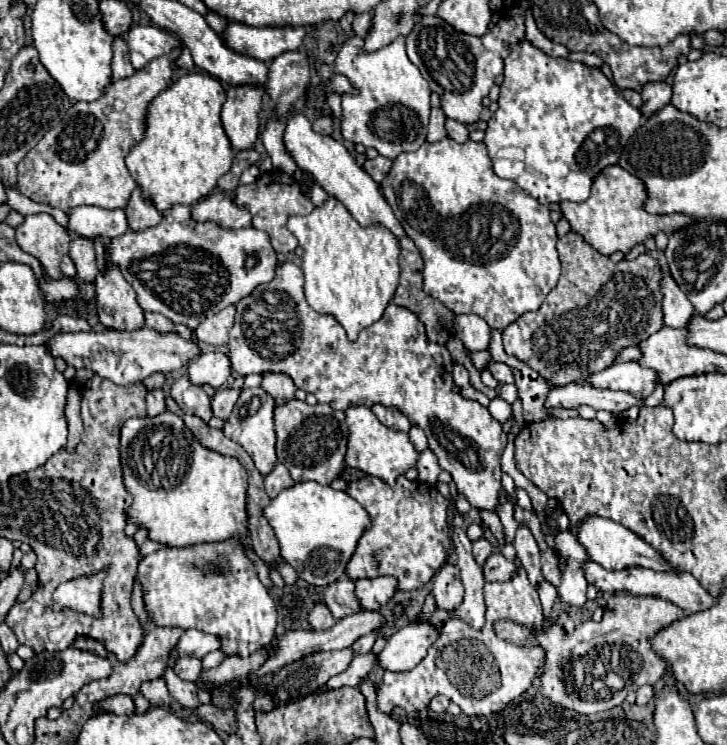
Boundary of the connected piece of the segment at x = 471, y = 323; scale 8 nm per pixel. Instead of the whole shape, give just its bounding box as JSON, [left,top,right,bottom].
[455,315,491,351]

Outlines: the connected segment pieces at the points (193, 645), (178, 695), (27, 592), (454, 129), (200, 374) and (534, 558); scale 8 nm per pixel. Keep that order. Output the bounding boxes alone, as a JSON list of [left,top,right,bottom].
[[177,629,219,659],[163,669,199,709],[17,568,38,602],[447,119,469,143],[187,351,231,389],[513,525,545,587]]

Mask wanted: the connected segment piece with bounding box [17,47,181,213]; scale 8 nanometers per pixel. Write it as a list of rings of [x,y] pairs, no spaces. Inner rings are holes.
[[[175,47],[169,55],[157,57],[147,63],[141,71],[135,71],[131,77],[111,83],[105,89],[105,95],[93,103],[75,103],[65,113],[61,123],[45,133],[45,137],[21,159],[19,163],[19,179],[17,189],[21,195],[33,199],[35,203],[45,203],[57,207],[61,211],[69,211],[77,205],[97,205],[105,209],[123,209],[129,201],[131,191],[137,187],[129,169],[125,167],[125,155],[145,137],[145,119],[149,111],[149,103],[169,87],[173,77],[173,67],[177,57],[181,55],[181,47]]]

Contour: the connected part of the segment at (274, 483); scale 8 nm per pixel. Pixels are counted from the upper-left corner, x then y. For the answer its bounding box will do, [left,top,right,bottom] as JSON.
[265,463,295,497]

